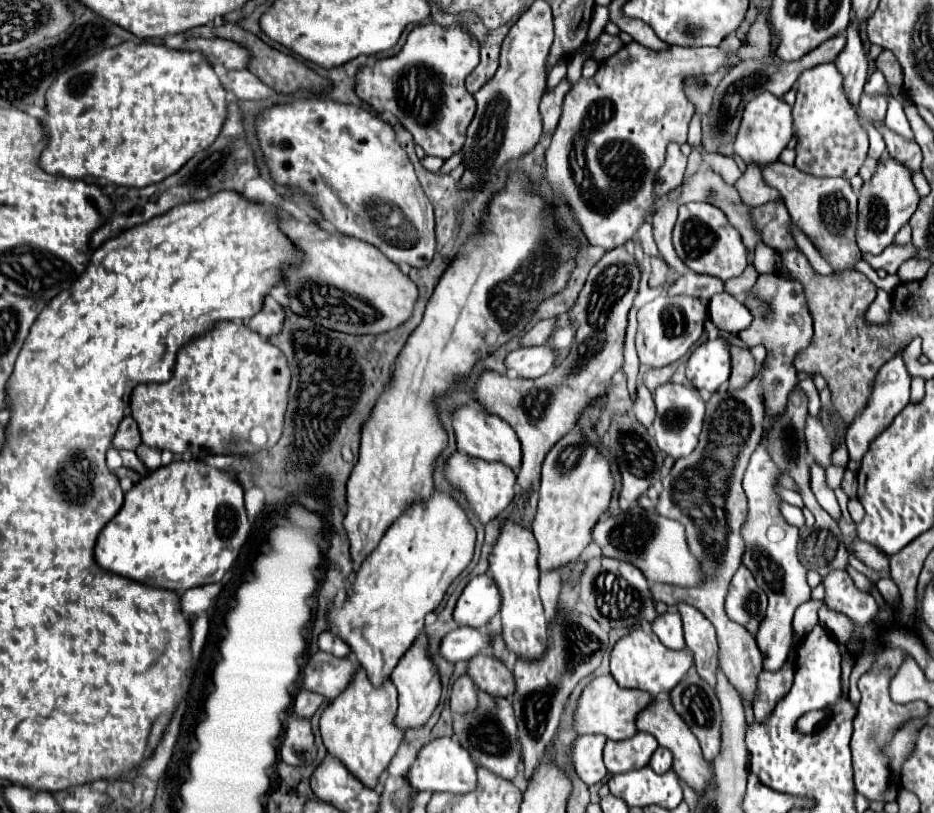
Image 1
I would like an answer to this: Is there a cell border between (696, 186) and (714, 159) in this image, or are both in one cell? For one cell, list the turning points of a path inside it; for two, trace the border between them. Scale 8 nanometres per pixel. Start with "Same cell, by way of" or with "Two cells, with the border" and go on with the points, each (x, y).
Two cells, with the border (707, 166), (710, 167), (713, 171), (716, 171), (717, 174), (720, 175), (720, 177), (722, 177), (725, 183), (728, 183), (728, 185), (734, 185)

